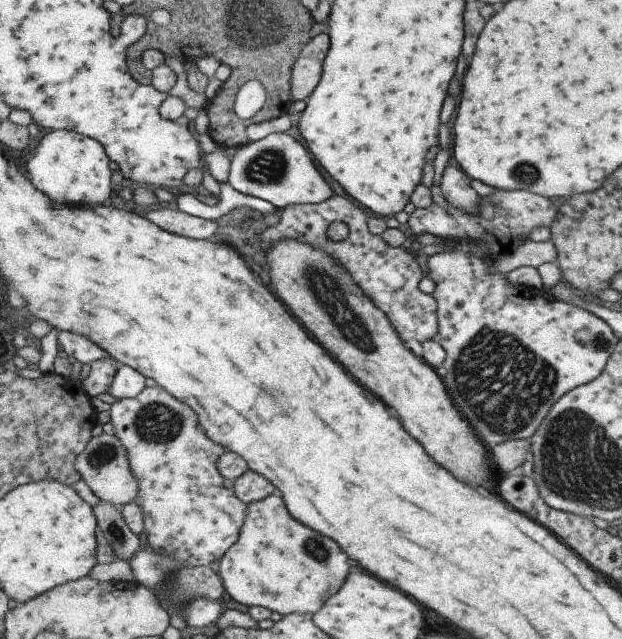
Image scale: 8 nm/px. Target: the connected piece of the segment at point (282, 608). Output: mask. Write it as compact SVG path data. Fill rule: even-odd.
M280 495L249 504L239 540L219 561L226 592L232 599L248 607L260 605L283 616L318 613L336 595L350 575L350 557L330 537L296 521ZM280 503L280 531L278 531ZM280 533L280 539L278 539ZM280 541L280 547L278 547Z

